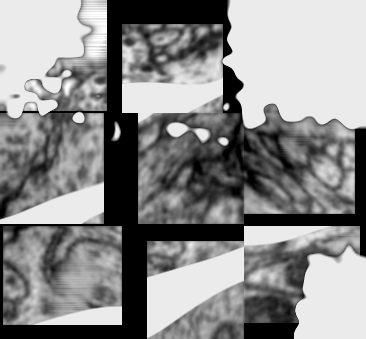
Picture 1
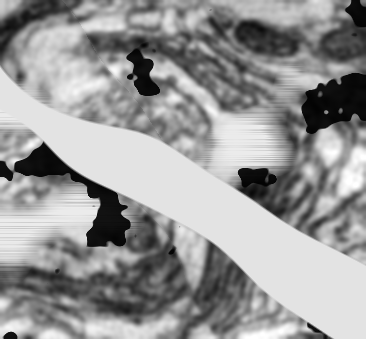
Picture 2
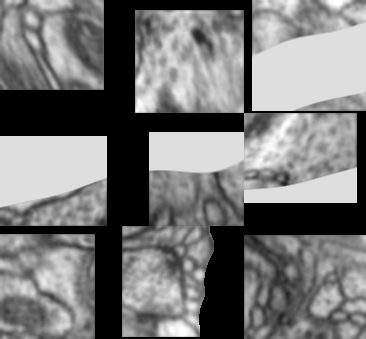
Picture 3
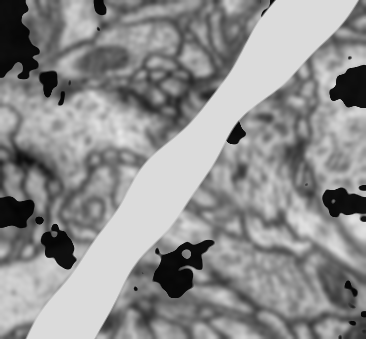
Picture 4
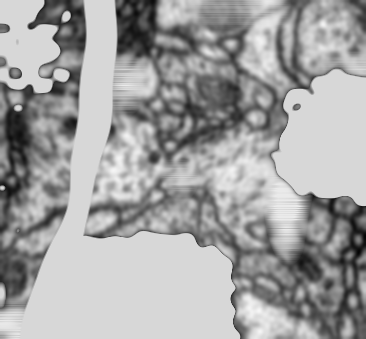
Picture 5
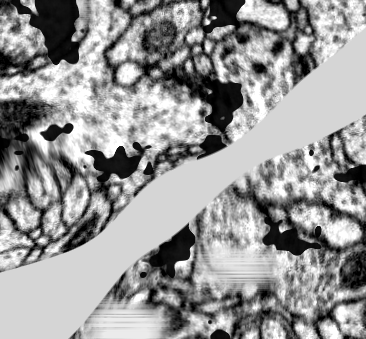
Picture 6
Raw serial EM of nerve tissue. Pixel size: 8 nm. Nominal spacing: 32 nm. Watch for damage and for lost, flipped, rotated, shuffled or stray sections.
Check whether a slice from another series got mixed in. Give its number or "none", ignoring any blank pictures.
2

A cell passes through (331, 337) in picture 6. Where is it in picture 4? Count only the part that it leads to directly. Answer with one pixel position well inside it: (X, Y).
(302, 331)

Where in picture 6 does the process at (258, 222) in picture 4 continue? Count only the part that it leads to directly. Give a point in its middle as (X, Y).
(339, 231)

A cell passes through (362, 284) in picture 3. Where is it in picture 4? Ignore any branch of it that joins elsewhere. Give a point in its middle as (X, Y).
(117, 53)

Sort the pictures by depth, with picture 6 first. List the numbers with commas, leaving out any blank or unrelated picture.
6, 5, 1, 3, 4

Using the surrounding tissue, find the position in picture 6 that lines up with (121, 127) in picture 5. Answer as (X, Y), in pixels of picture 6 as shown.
(245, 64)

